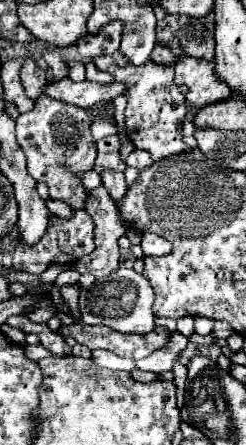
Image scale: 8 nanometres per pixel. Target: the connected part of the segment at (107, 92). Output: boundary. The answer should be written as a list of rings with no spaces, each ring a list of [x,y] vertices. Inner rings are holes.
[[[60,79],[60,81],[52,81],[48,85],[42,87],[42,93],[64,101],[68,105],[76,105],[82,109],[88,109],[92,105],[96,105],[98,101],[112,101],[118,95],[126,93],[126,87],[122,87],[122,83],[112,83],[112,85],[102,85],[102,83],[92,83],[92,81],[80,81],[74,83],[70,79]]]

